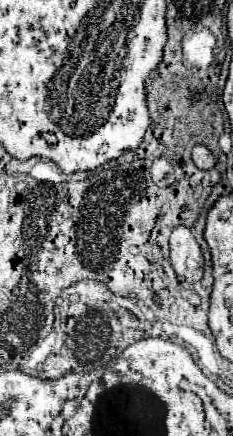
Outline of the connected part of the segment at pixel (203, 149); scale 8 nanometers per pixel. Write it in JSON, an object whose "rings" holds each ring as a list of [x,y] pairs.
{"rings":[[[196,145],[192,149],[192,161],[198,169],[212,169],[216,165],[216,157],[212,155],[212,151],[206,145]]]}

